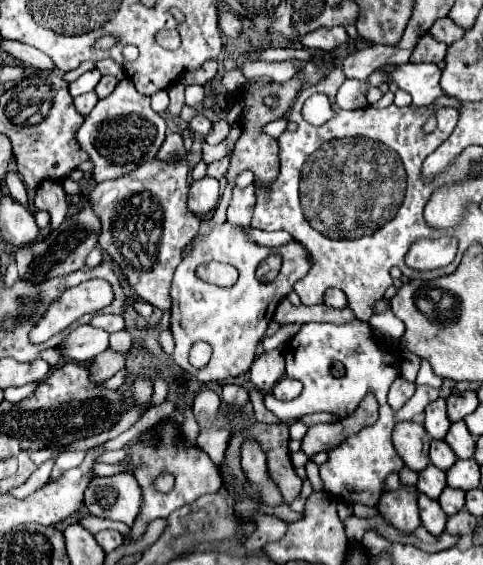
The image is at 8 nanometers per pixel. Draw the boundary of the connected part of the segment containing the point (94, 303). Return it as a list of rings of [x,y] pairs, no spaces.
[[[92,279],[80,283],[78,287],[70,288],[50,305],[48,313],[42,321],[36,323],[36,327],[30,333],[30,339],[34,343],[44,343],[50,337],[64,331],[68,325],[72,325],[76,319],[80,319],[86,313],[96,313],[110,305],[114,301],[112,285],[104,279]]]

